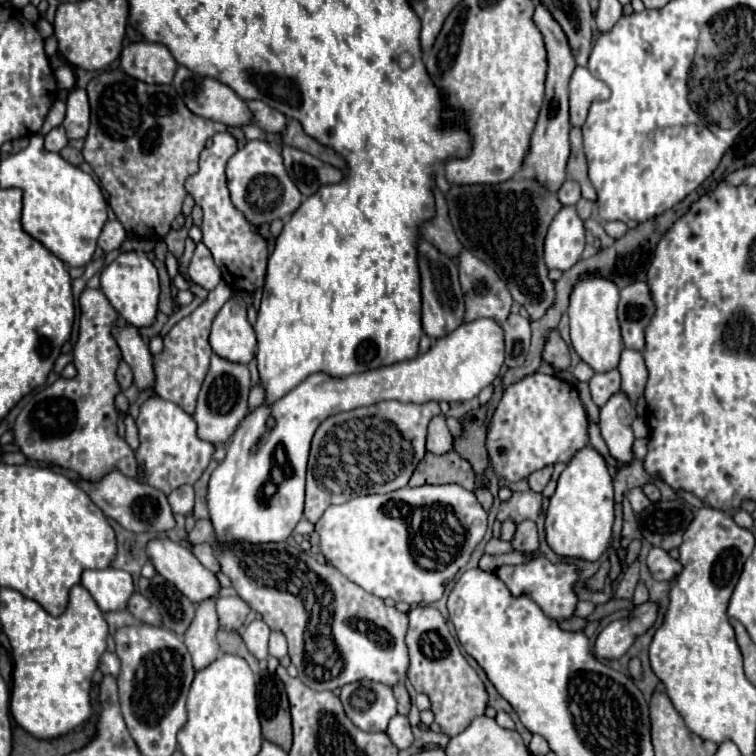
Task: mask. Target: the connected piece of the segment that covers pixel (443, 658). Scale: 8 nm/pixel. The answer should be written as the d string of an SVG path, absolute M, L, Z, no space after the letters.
M416 606L408 612L410 628L406 634L406 646L410 650L408 680L418 692L428 694L432 700L432 712L442 726L442 734L460 734L476 716L484 714L488 694L482 680L460 654L458 642L452 638L444 616L434 606Z

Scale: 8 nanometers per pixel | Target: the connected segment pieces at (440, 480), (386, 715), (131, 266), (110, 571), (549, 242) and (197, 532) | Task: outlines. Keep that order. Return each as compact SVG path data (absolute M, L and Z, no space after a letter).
M426 452L424 460L416 466L408 486L424 486L424 484L460 484L462 488L474 488L474 472L472 466L460 458L456 452L448 454L432 454Z
M372 680L346 684L340 702L352 724L364 732L386 732L390 718L398 714L392 688Z
M122 252L118 258L102 270L100 290L106 294L110 304L116 308L120 318L124 318L134 328L152 326L158 312L158 296L160 296L160 280L158 270L152 260L138 252Z
M112 566L104 570L86 570L82 574L82 586L94 596L102 612L126 610L128 598L134 594L132 576Z
M564 206L552 220L544 240L544 262L552 270L572 268L584 250L584 226L572 206Z
M198 520L194 530L188 534L188 540L190 544L198 544L198 542L210 542L214 544L214 532L212 532L212 524L210 520Z

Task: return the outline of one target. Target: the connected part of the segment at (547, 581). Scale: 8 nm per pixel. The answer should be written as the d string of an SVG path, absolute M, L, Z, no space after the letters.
M536 558L530 564L520 564L520 566L500 566L496 568L496 576L508 586L512 596L528 596L532 598L540 610L556 620L568 620L574 616L576 604L578 604L578 594L576 594L576 584L580 582L580 568L572 562L550 562L548 558Z

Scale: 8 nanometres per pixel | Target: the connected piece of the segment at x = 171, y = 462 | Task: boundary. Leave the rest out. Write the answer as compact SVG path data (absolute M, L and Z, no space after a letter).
M150 396L140 408L136 426L140 432L140 448L136 450L136 460L138 464L144 462L146 468L144 476L138 474L140 482L150 484L164 494L170 494L178 486L194 484L202 476L210 462L214 446L196 436L194 418L186 414L178 404L168 402L160 396Z

